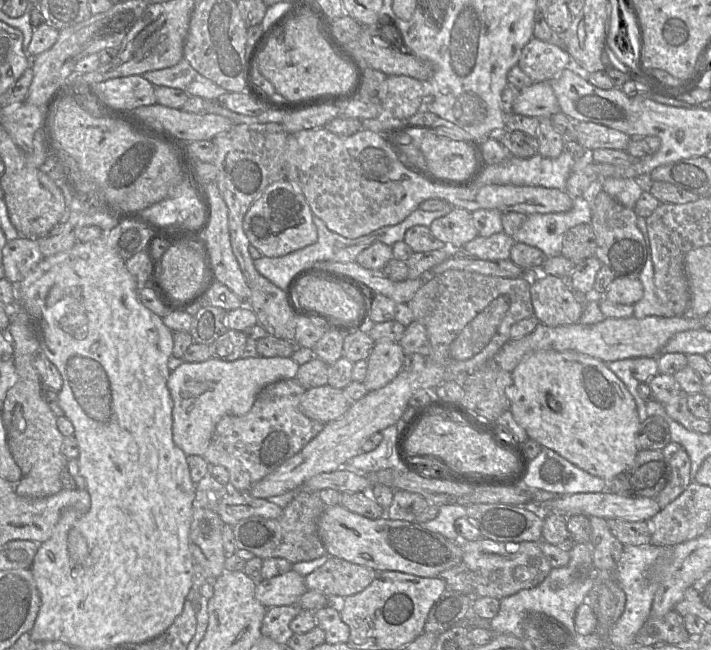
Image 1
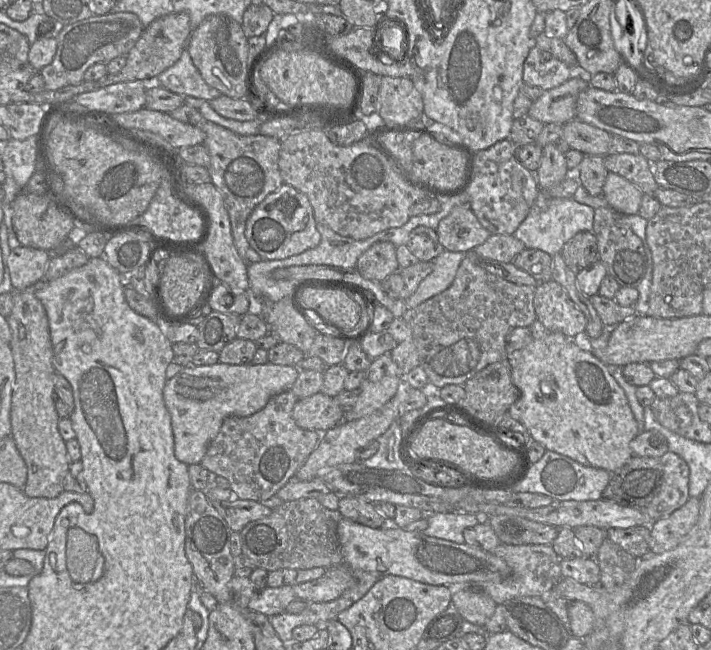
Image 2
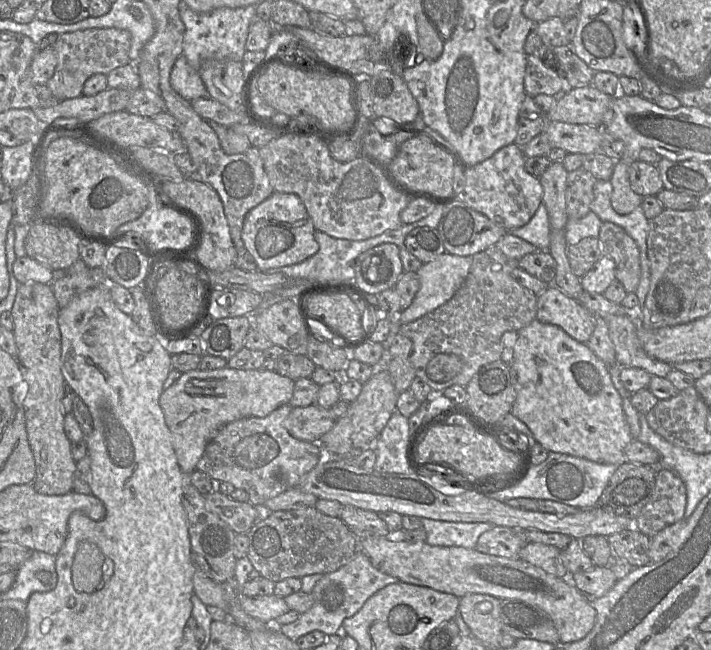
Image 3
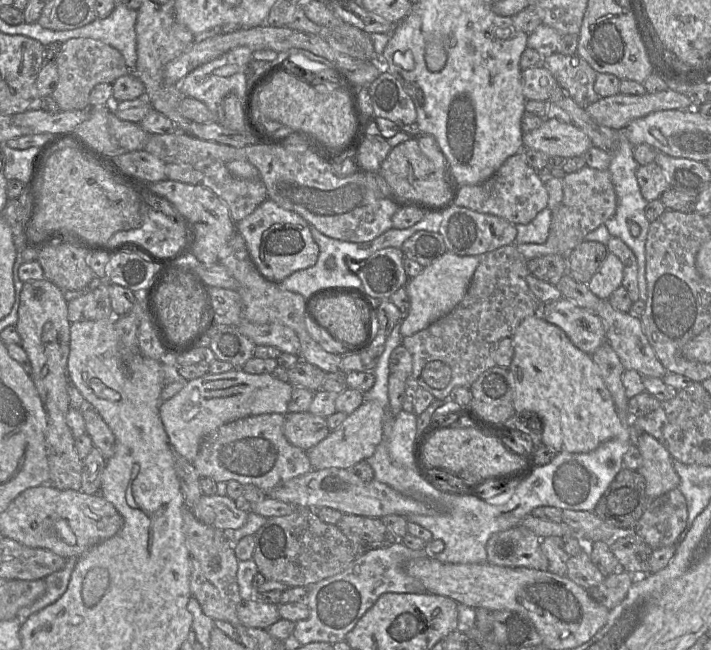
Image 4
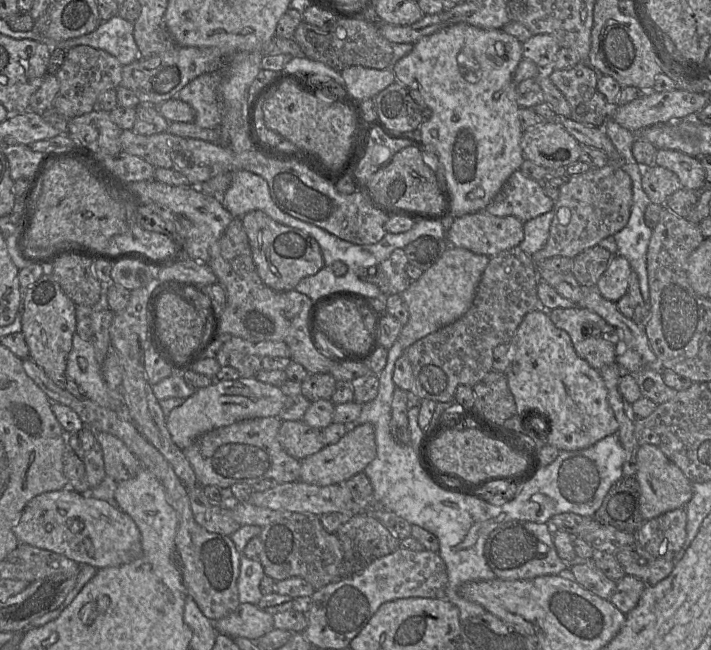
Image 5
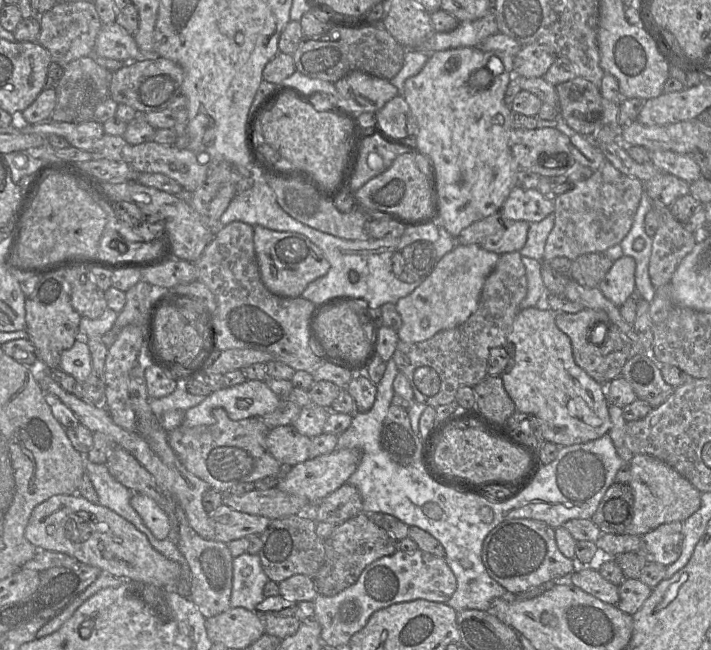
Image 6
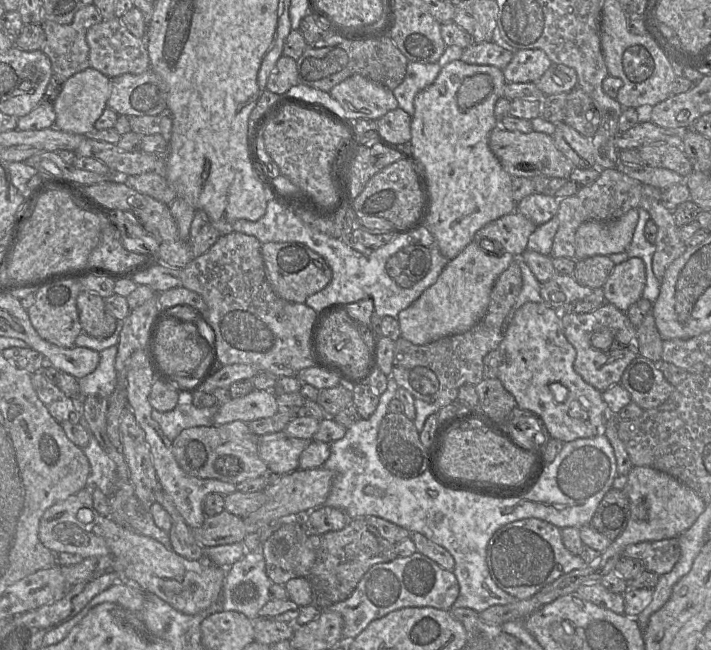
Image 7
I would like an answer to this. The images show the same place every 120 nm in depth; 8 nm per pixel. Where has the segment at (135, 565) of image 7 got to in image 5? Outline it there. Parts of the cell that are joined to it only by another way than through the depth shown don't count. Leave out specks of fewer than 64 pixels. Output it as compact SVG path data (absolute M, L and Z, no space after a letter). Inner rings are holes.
M70 488L41 493L25 506L13 532L19 542L61 554L97 569L130 563L142 555L141 533L118 507Z

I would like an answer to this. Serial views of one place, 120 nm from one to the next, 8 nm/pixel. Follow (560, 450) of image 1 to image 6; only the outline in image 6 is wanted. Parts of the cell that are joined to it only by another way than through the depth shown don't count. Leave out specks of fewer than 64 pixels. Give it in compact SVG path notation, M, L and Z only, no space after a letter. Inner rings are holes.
M537 307L520 310L514 319L506 345L500 347L506 347L510 355L509 363L501 375L504 388L514 402L516 411L538 419L546 441L558 446L570 446L593 441L610 431L612 422L608 411L606 387L575 363L571 340L557 327L555 312L550 309L540 310Z

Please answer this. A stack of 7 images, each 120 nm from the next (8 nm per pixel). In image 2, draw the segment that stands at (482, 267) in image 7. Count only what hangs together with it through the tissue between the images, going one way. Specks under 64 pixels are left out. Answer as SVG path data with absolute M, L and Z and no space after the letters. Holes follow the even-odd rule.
M444 250L433 261L432 271L421 281L413 295L406 299L407 310L448 289L466 253Z

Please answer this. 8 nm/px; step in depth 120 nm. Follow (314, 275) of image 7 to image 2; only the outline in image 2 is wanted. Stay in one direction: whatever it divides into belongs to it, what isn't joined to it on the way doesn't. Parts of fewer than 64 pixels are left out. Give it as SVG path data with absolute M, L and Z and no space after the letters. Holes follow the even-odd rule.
M285 183L254 208L246 222L245 237L263 260L289 258L317 247L321 241L308 197Z

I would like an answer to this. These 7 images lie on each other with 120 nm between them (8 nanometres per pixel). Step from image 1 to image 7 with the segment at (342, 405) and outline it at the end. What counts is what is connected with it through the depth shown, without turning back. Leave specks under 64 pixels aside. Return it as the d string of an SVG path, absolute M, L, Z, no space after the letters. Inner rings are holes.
M285 431L259 437L258 454L269 473L289 474L299 469L299 458L309 441L293 437Z

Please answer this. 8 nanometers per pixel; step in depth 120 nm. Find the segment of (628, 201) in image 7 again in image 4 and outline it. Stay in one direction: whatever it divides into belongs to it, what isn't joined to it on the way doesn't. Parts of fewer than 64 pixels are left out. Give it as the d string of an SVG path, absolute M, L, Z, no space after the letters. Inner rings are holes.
M588 166L566 174L563 179L563 199L560 206L552 212L549 236L544 244L517 244L517 250L527 259L542 257L545 255L561 255L568 258L570 253L581 244L585 236L612 218L617 209L617 196L608 170L598 170Z

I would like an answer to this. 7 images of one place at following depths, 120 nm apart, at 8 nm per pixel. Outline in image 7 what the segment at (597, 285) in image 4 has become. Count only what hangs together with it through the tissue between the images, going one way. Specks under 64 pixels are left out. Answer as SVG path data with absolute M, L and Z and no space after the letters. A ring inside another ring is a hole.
M632 257L614 266L602 292L607 303L626 313L631 305L643 298L645 283L644 262L640 258Z

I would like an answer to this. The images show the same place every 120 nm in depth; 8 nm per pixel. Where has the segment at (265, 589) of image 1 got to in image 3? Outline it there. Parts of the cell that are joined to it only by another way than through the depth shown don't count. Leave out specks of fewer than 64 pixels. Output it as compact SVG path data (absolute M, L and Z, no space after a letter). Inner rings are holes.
M238 592L238 599L242 609L248 615L267 624L274 624L277 617L289 611L284 598L274 594L247 597Z

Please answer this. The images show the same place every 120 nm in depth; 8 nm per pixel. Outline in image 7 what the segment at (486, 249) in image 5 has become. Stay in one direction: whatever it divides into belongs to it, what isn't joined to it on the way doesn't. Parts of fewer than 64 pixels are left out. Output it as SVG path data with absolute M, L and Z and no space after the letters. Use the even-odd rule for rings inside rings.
M515 210L479 229L473 241L479 243L486 238L496 240L503 245L506 252L521 256L527 249L529 236L536 228L532 221Z

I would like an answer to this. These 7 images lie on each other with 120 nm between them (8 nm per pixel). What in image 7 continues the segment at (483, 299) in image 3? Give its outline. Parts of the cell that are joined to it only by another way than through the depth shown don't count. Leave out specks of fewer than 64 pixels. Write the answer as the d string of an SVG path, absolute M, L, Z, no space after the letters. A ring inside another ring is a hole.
M517 259L500 274L490 293L490 301L485 316L469 331L462 334L450 335L426 345L414 345L400 337L395 342L392 365L392 377L399 387L409 391L414 398L425 401L430 405L442 408L457 400L458 392L464 384L477 385L484 378L483 359L490 352L499 348L503 340L503 323L514 305L522 288L522 275Z

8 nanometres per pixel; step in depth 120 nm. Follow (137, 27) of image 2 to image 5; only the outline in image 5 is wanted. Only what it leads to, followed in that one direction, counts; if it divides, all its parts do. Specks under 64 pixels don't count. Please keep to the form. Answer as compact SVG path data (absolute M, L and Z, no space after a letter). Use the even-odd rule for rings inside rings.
M87 45L72 47L66 52L64 62L56 74L59 92L53 101L53 108L67 119L93 111L95 102L102 92L115 90L120 86L122 67L114 56L104 50Z

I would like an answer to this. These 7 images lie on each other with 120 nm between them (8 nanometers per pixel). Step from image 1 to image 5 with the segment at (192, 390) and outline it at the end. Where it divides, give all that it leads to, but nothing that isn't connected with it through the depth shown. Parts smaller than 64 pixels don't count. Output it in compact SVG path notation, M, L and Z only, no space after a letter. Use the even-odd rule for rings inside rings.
M240 377L236 380L214 380L211 385L197 389L183 404L174 408L165 418L172 441L181 449L190 446L199 436L213 429L235 422L264 417L278 417L286 396L280 387Z

